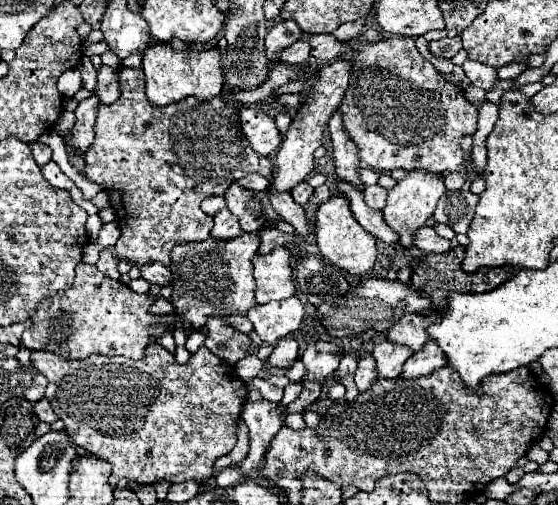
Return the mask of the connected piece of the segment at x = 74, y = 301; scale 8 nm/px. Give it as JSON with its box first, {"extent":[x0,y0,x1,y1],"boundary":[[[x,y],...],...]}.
{"extent":[22,262,178,360],"boundary":[[[80,262],[74,284],[38,304],[32,326],[22,334],[22,342],[30,350],[48,350],[70,360],[82,360],[92,354],[140,360],[146,356],[148,344],[156,342],[166,330],[174,332],[178,328],[174,314],[150,314],[150,306],[156,300],[156,296],[136,294],[120,280],[104,276],[96,266]]]}

